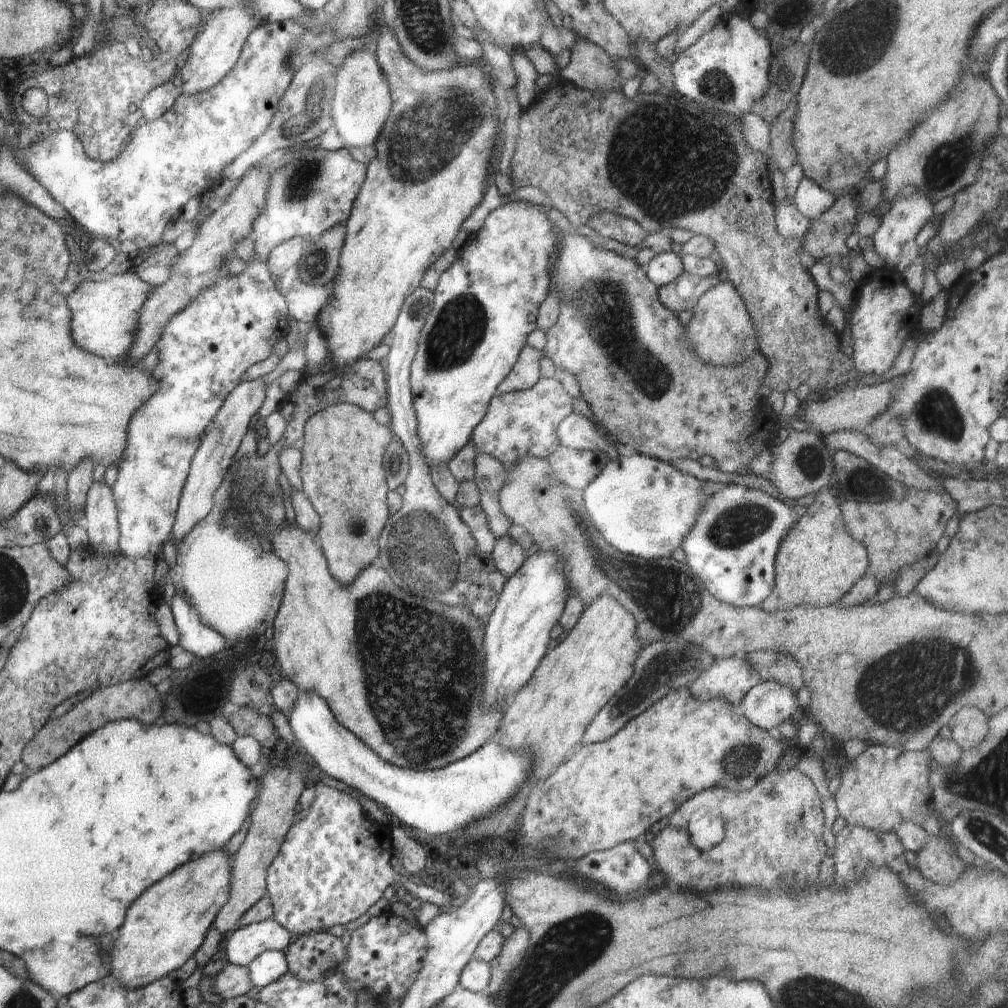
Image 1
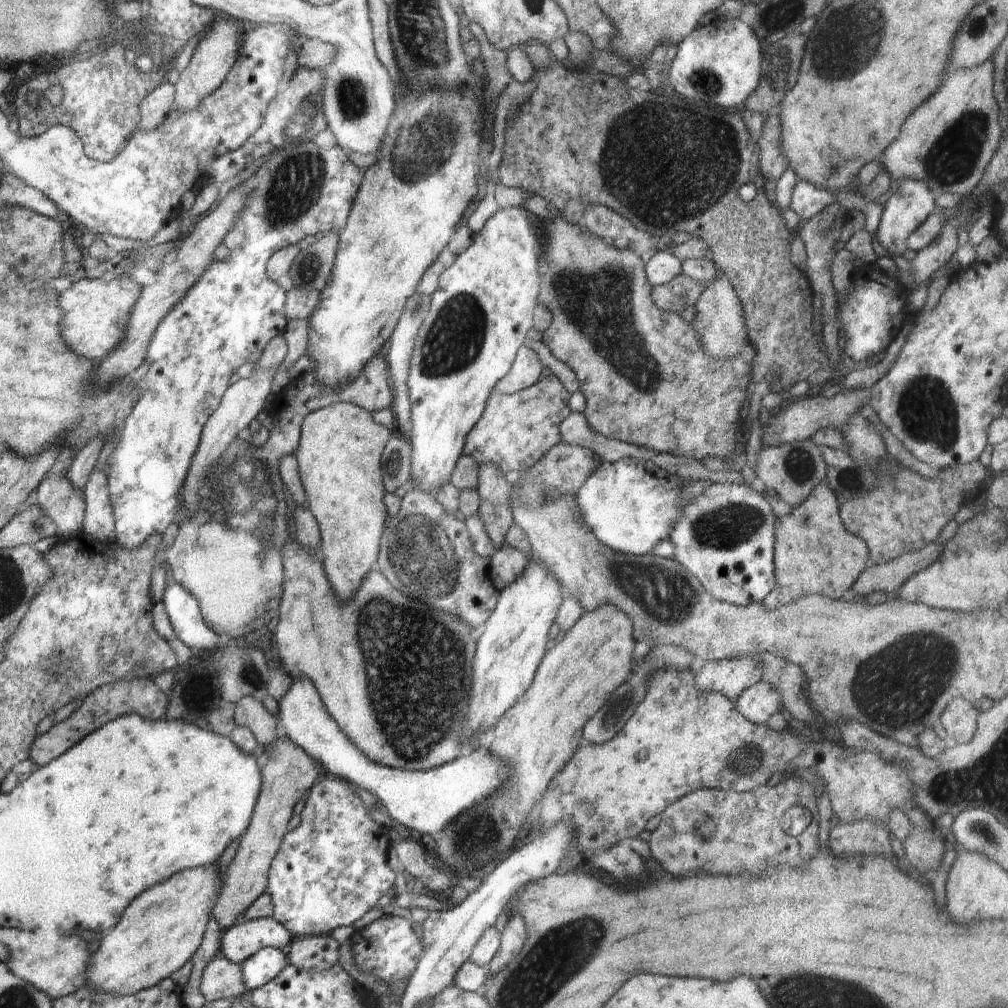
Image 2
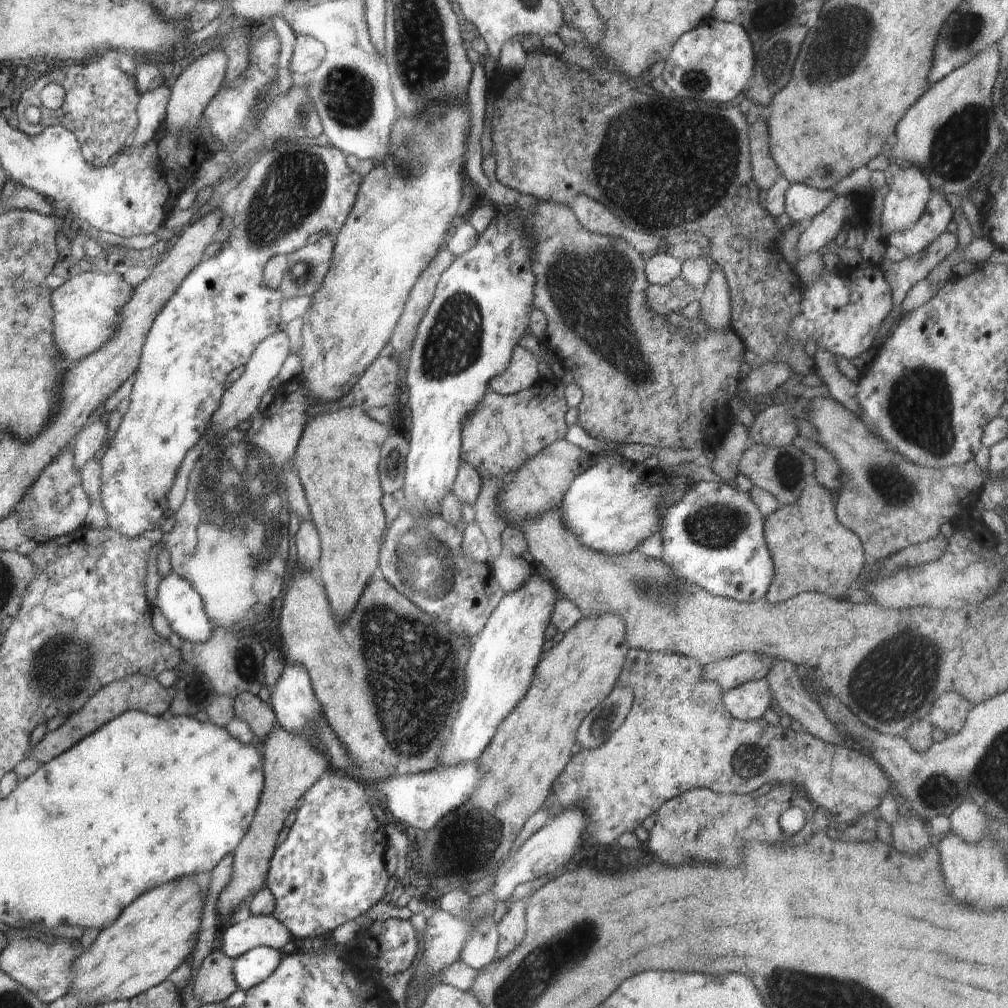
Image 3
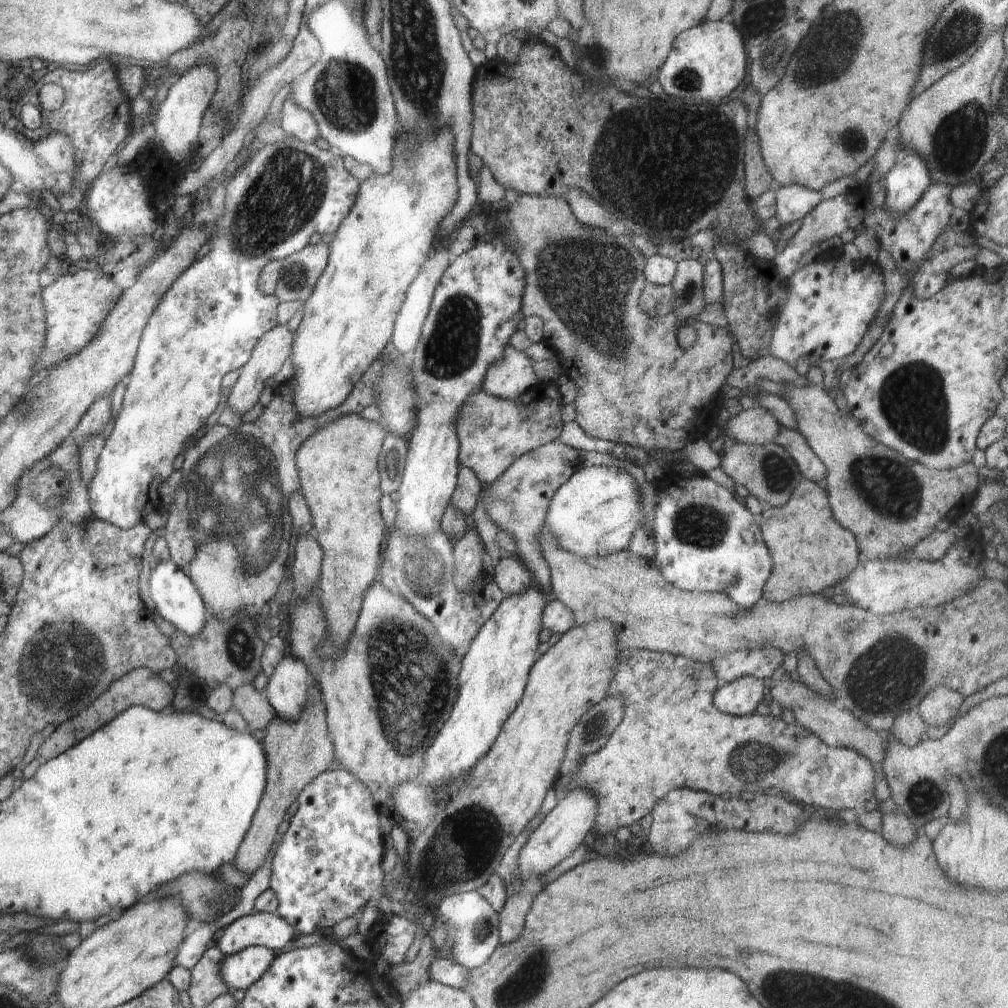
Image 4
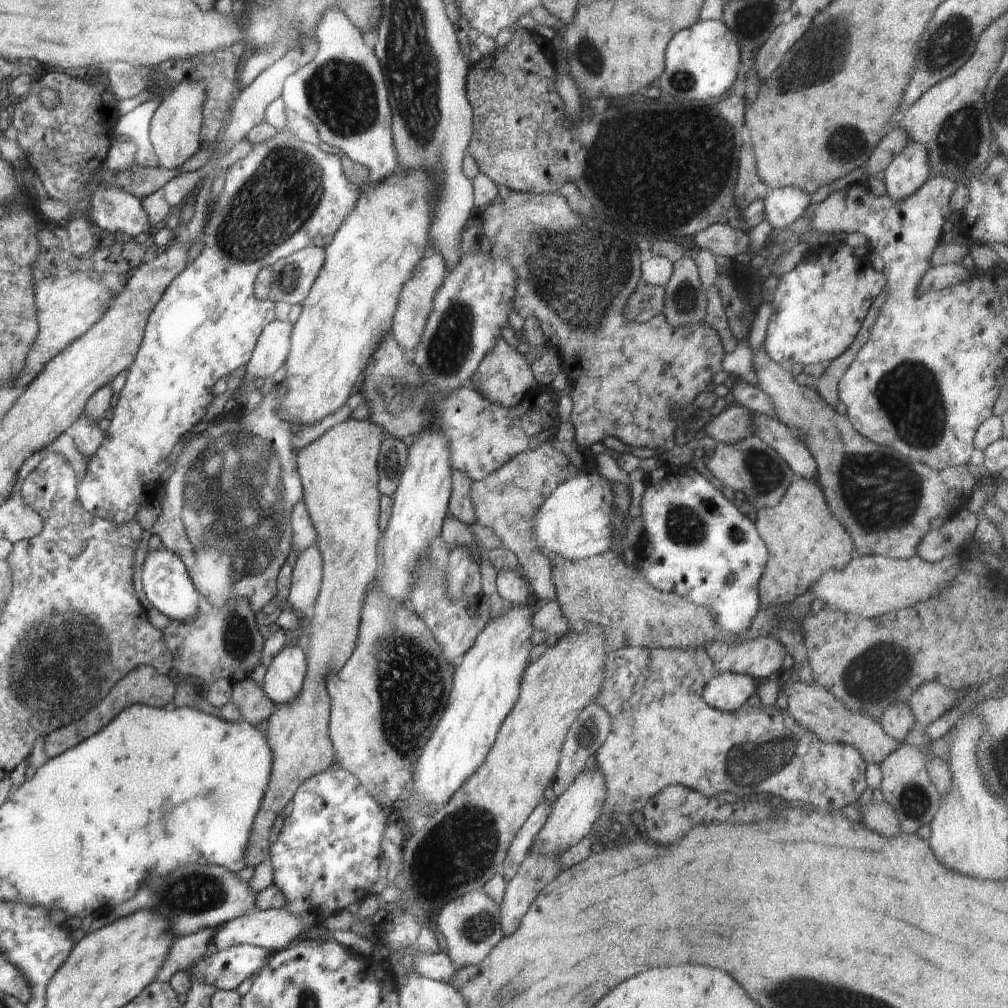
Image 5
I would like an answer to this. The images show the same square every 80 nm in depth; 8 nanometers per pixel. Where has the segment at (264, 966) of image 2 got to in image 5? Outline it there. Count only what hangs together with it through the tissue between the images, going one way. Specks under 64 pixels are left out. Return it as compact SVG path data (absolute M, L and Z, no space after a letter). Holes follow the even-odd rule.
M234 945L226 950L215 950L214 954L205 956L195 962L188 974L192 980L194 977L202 979L205 983L215 986L217 989L234 990L237 989L246 978L256 978L257 974L266 966L272 952L262 947L254 945Z

